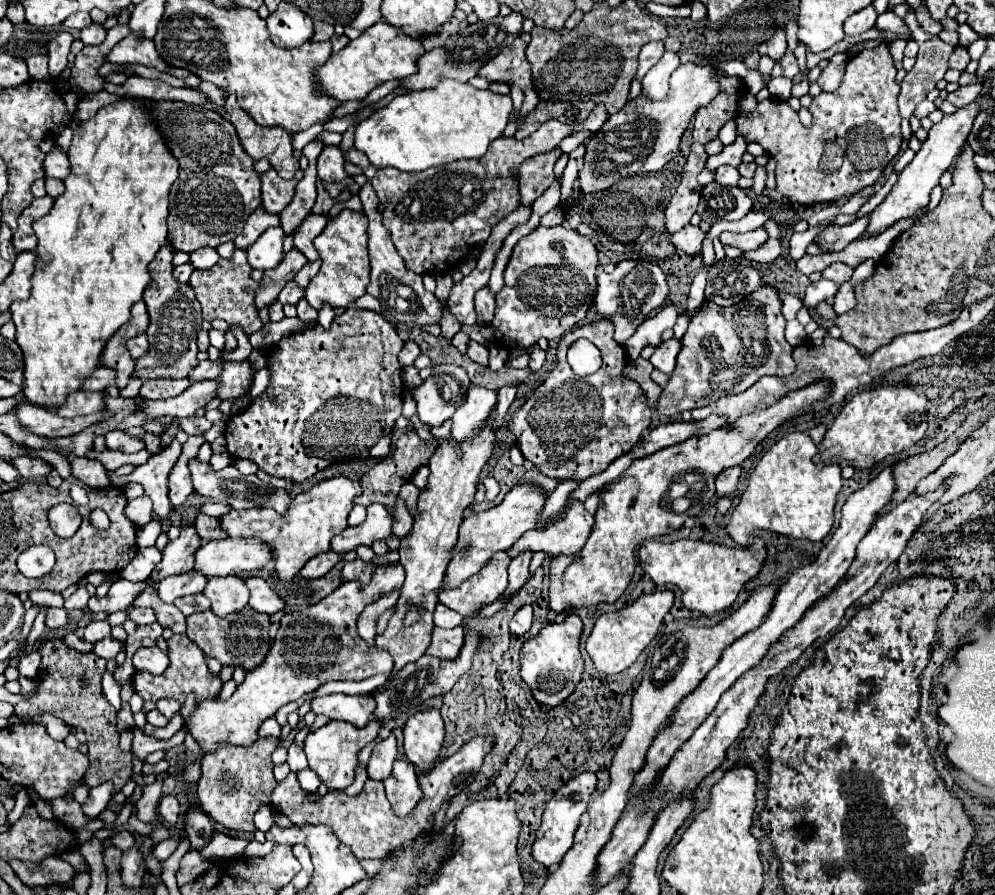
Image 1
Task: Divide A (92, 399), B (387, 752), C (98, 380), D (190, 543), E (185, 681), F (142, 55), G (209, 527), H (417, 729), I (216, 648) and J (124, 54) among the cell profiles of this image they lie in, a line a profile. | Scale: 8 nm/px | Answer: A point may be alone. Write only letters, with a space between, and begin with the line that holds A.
A
B
C
D
E
F J
G
H
I

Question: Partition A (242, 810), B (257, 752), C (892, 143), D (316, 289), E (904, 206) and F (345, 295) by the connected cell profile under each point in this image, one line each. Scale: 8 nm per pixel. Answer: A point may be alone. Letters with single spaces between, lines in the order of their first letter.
A B
C
D F
E

